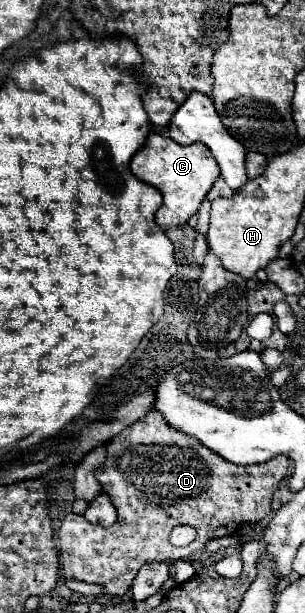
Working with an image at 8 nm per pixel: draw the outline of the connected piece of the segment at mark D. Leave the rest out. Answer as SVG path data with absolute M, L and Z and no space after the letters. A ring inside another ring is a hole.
M159 411L147 413L141 421L127 427L119 435L115 435L107 443L107 459L95 473L103 491L111 497L119 519L111 527L97 527L89 523L81 513L67 513L61 529L59 529L59 549L63 559L63 577L77 579L83 583L101 583L105 585L105 593L123 595L129 591L137 571L143 561L181 561L193 555L195 551L203 551L203 547L217 537L225 537L235 533L243 523L257 523L271 511L271 497L279 485L279 481L289 471L287 457L275 457L269 463L259 465L235 465L215 455L209 447L203 447L195 437L183 435L183 431L175 431L167 427L167 421ZM175 525L189 525L197 531L197 539L189 543L189 547L173 547L169 541L169 533Z

